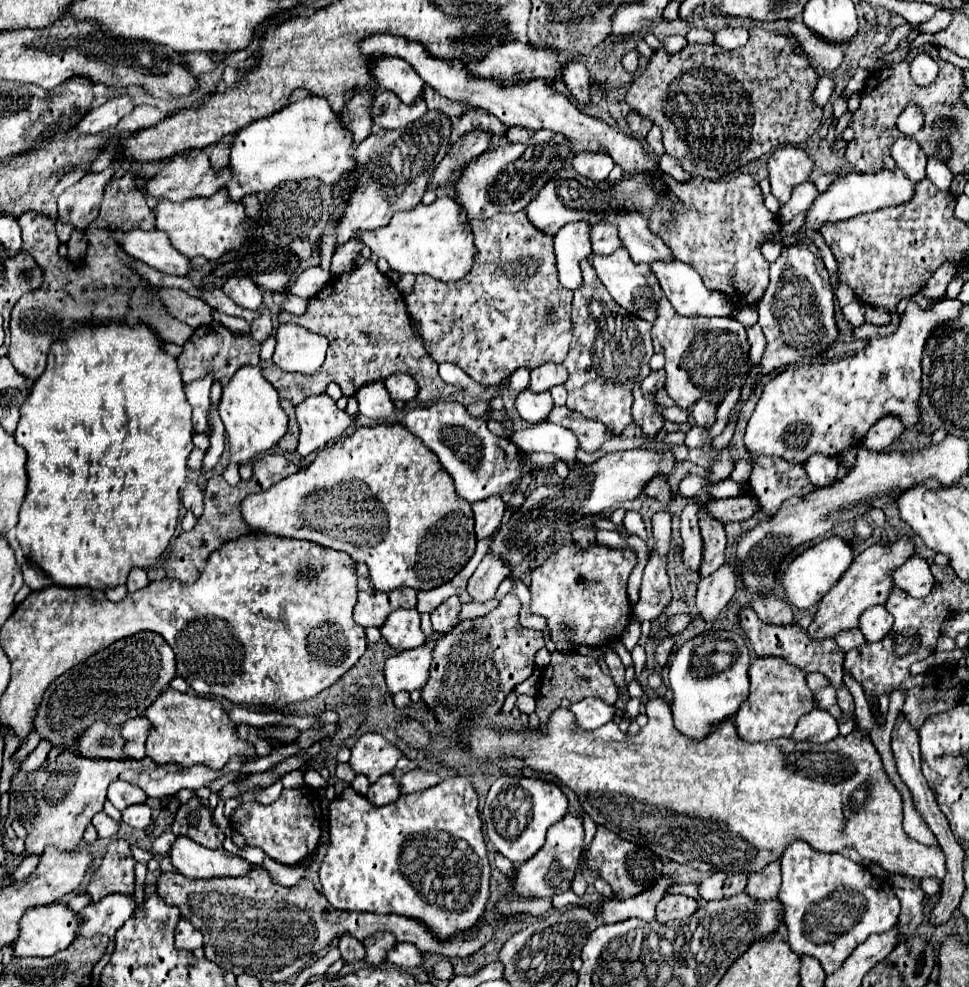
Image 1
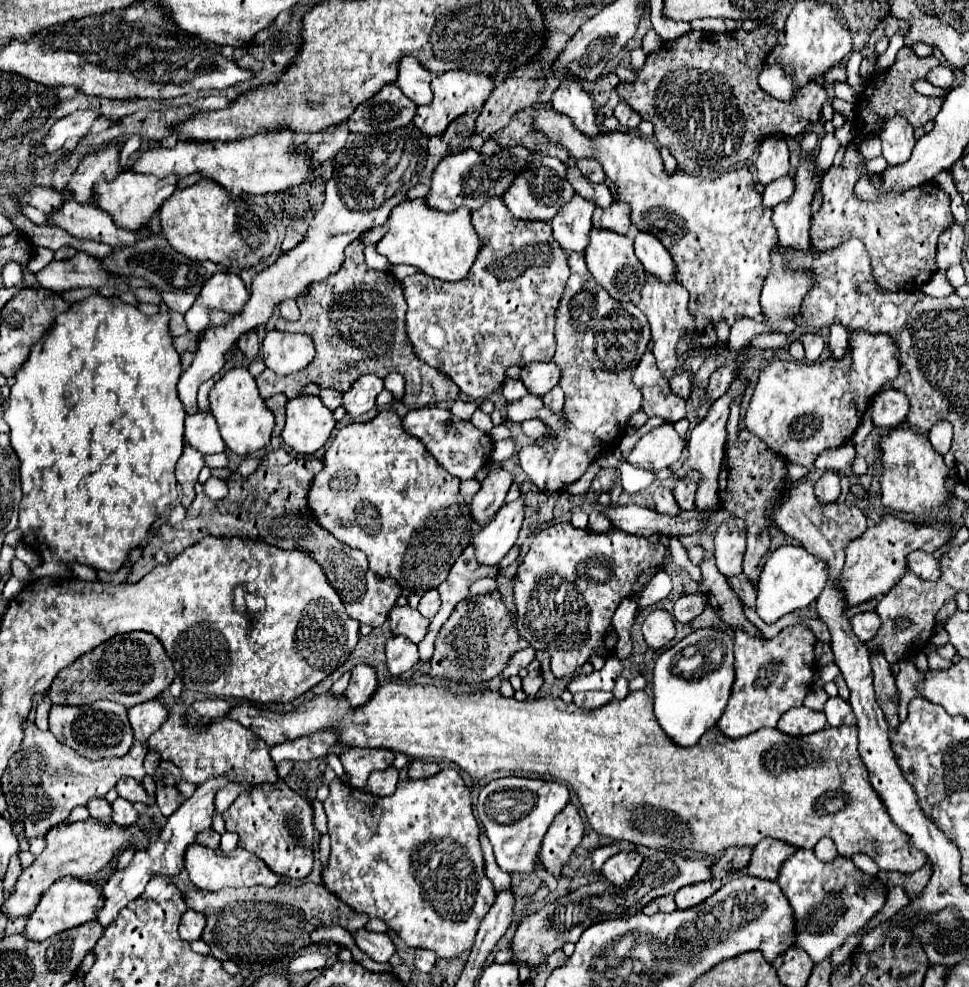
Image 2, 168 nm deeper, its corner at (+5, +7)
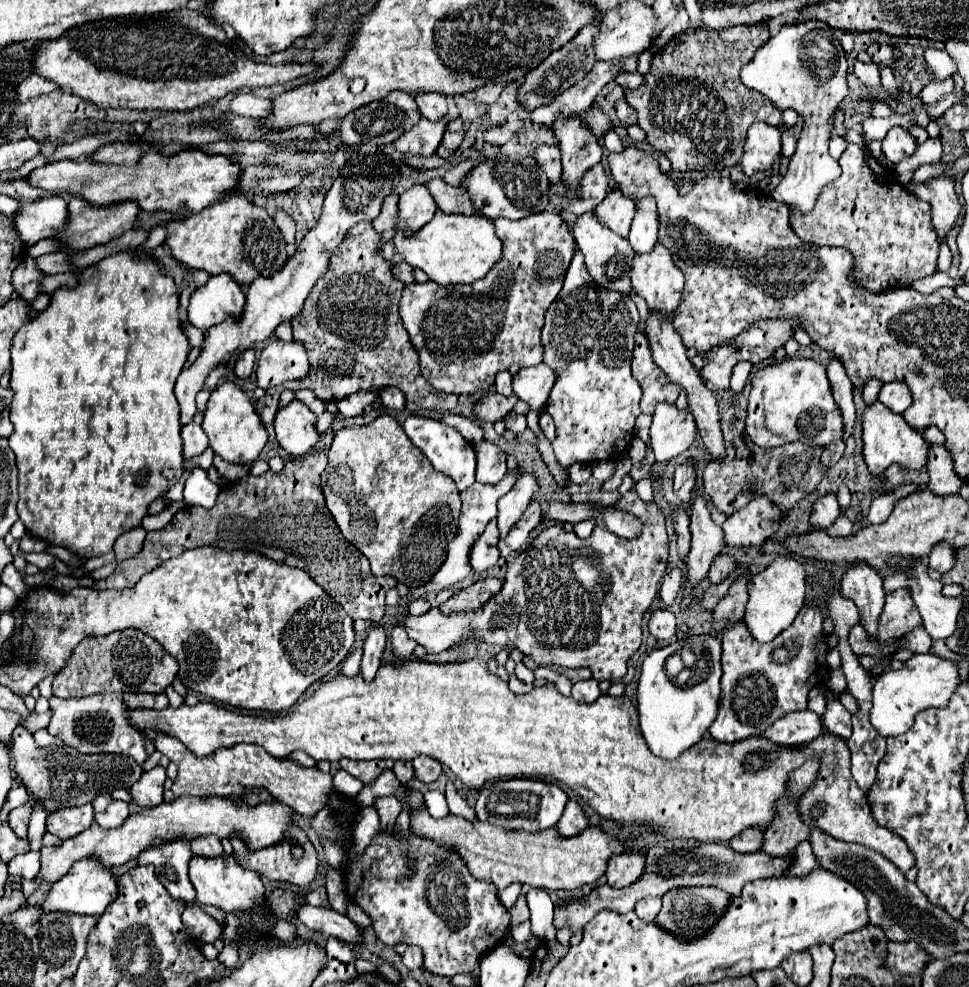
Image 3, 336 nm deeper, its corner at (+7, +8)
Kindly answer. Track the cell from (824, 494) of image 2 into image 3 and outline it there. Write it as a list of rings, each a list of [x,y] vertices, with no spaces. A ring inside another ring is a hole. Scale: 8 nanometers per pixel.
[[[826,494],[820,496],[814,506],[812,506],[812,514],[810,514],[810,526],[812,528],[830,528],[830,524],[834,524],[834,520],[840,516],[840,506],[836,502],[834,494]]]

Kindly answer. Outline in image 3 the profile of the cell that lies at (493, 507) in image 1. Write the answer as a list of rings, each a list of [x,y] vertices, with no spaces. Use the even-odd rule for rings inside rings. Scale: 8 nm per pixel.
[[[480,440],[474,444],[476,452],[476,480],[496,484],[506,474],[506,454],[492,442]]]

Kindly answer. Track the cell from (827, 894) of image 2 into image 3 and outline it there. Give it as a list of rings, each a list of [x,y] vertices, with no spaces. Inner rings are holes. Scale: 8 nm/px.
[[[804,840],[802,844],[798,844],[798,848],[794,850],[794,864],[788,870],[788,876],[802,876],[812,872],[814,868],[820,868],[820,864],[816,862],[810,844]]]

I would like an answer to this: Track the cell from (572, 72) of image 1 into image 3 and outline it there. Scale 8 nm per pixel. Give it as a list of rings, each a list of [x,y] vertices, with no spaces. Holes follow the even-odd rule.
[[[578,116],[570,120],[560,118],[554,124],[554,136],[560,140],[562,166],[564,166],[562,178],[574,190],[584,172],[592,164],[600,162],[602,148],[596,136],[578,120]]]

